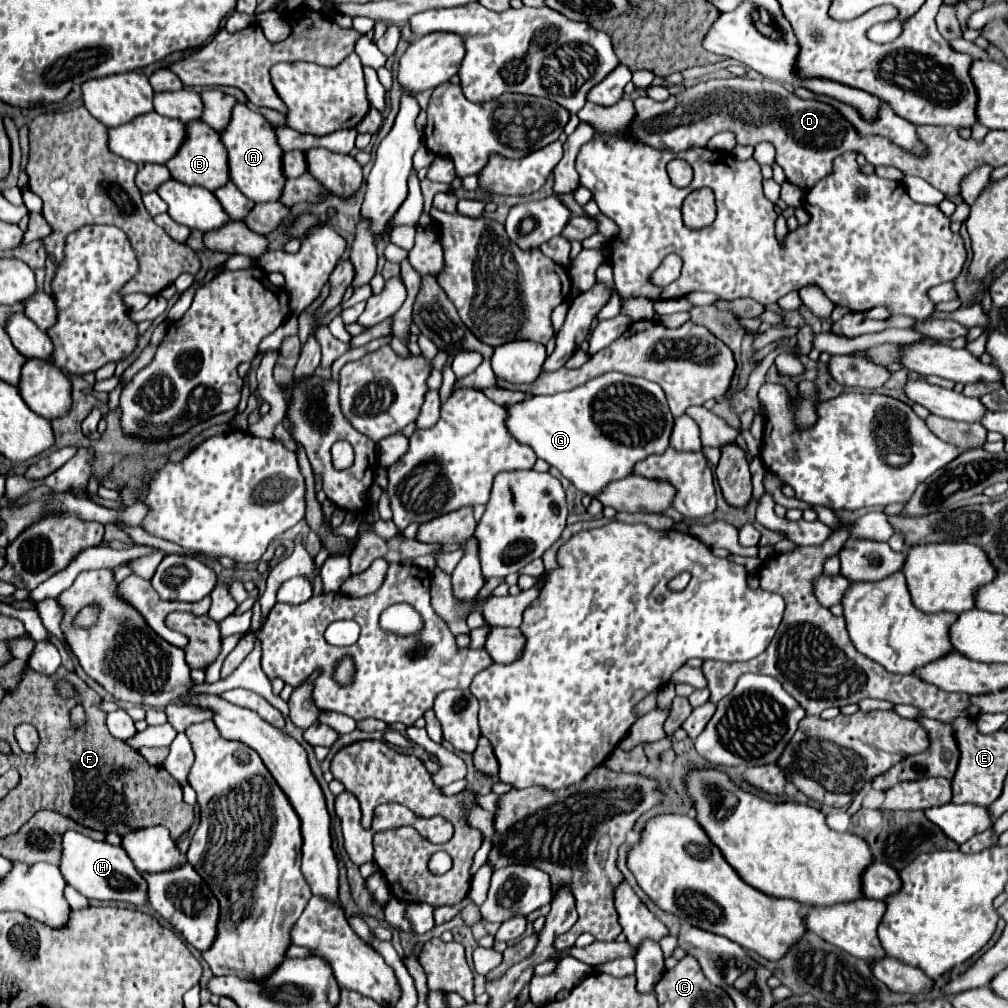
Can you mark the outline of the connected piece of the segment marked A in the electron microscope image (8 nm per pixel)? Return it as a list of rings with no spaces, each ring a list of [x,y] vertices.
[[[237,103],[233,107],[231,119],[223,131],[219,131],[221,143],[227,149],[229,155],[229,177],[239,187],[239,191],[249,197],[255,203],[267,203],[277,201],[283,185],[285,175],[281,175],[281,147],[275,139],[275,129],[267,123],[267,119],[255,111],[251,111],[247,105]]]

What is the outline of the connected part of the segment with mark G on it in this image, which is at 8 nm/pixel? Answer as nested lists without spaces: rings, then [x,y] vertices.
[[[615,371],[577,389],[529,397],[505,409],[509,435],[531,447],[539,459],[557,467],[563,477],[591,497],[609,481],[631,475],[631,467],[639,459],[663,453],[673,429],[673,415],[657,383]]]

